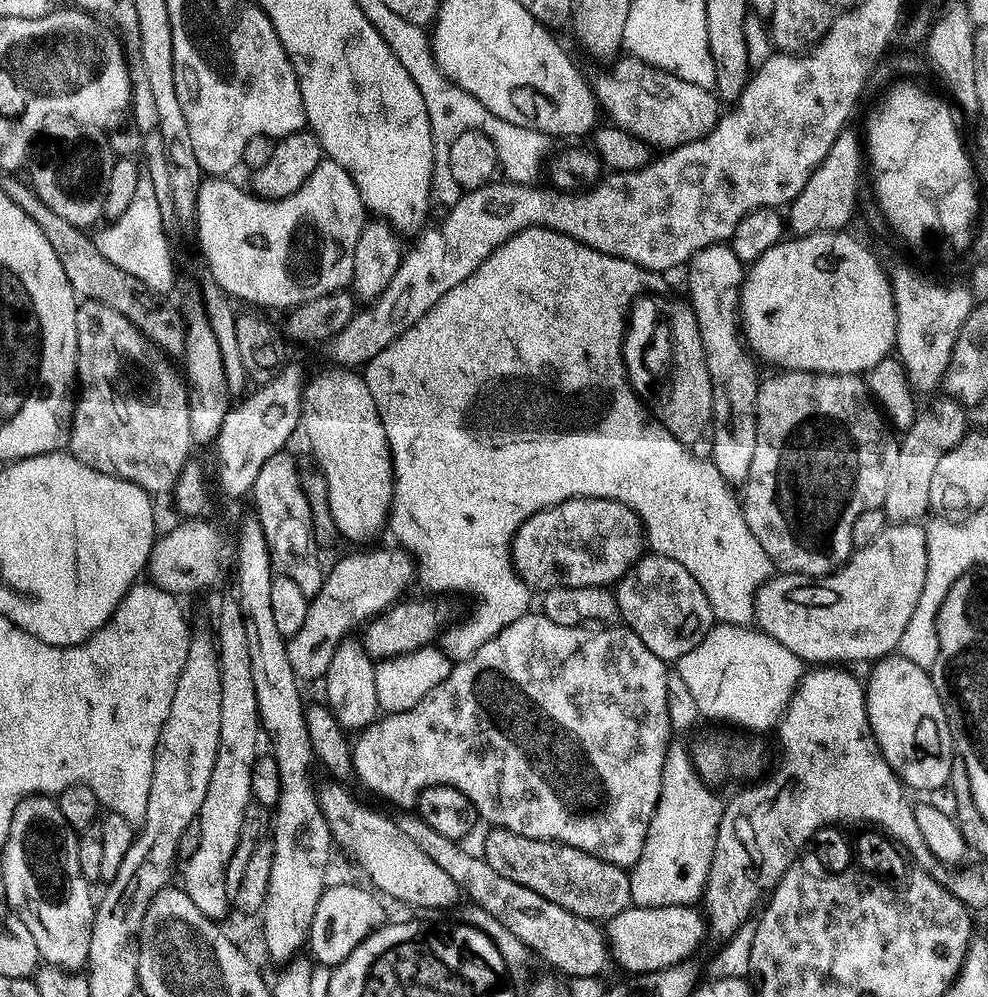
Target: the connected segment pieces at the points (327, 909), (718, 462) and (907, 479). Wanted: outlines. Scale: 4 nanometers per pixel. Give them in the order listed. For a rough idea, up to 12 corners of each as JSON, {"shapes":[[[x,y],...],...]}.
{"shapes":[[[325,887],[306,941],[329,970],[385,923],[381,897]],[[727,243],[686,264],[712,383],[712,465],[750,474],[754,359],[740,323],[745,265]],[[951,398],[917,411],[899,437],[882,505],[893,524],[929,511],[942,456],[970,428]]]}

